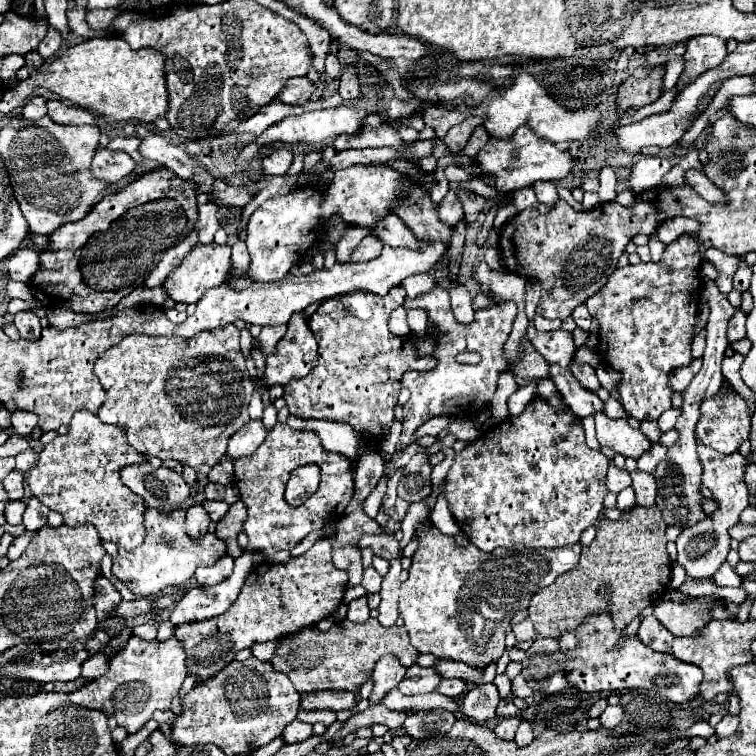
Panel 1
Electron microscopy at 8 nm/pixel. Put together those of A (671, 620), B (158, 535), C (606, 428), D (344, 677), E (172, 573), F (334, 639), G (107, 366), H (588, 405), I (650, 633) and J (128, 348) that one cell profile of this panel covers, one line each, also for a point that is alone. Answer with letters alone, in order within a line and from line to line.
A
B E
C
D F
G J
H
I

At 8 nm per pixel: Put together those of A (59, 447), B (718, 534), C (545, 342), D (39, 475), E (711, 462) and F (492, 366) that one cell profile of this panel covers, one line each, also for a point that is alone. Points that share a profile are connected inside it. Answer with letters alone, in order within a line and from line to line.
A D
B E
C
F

